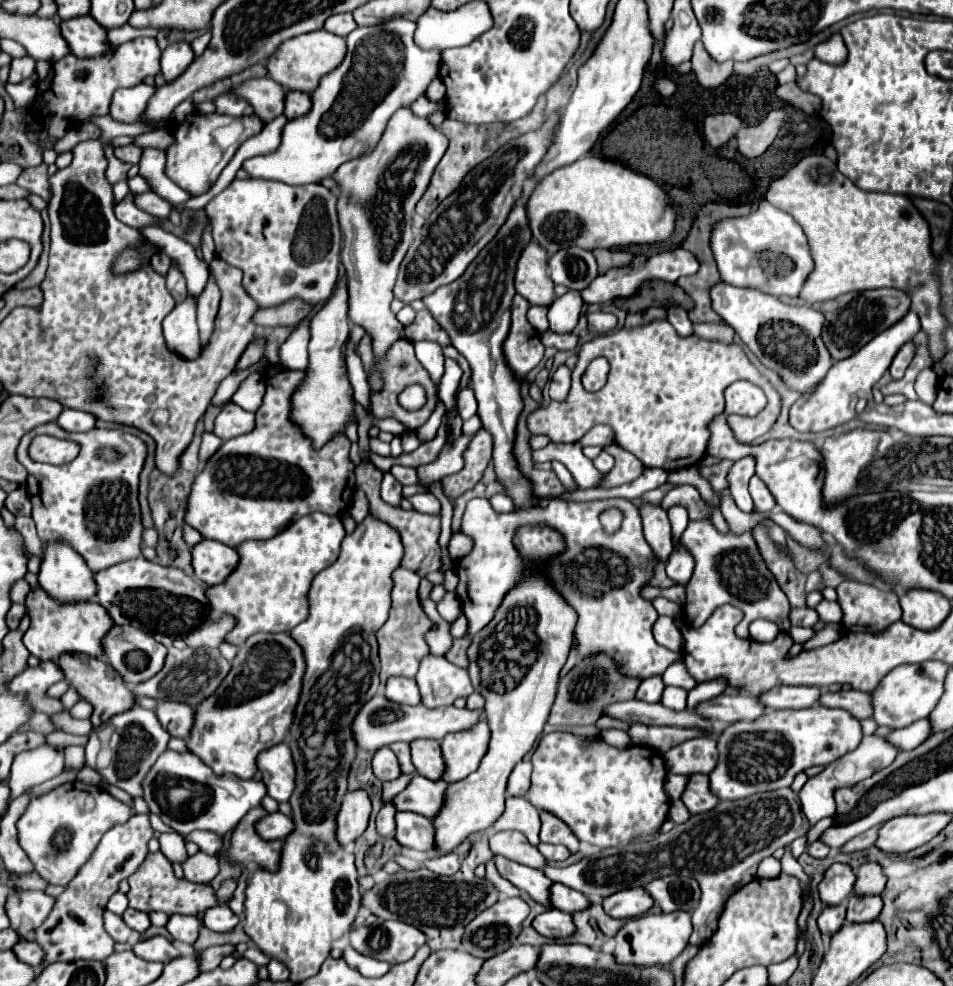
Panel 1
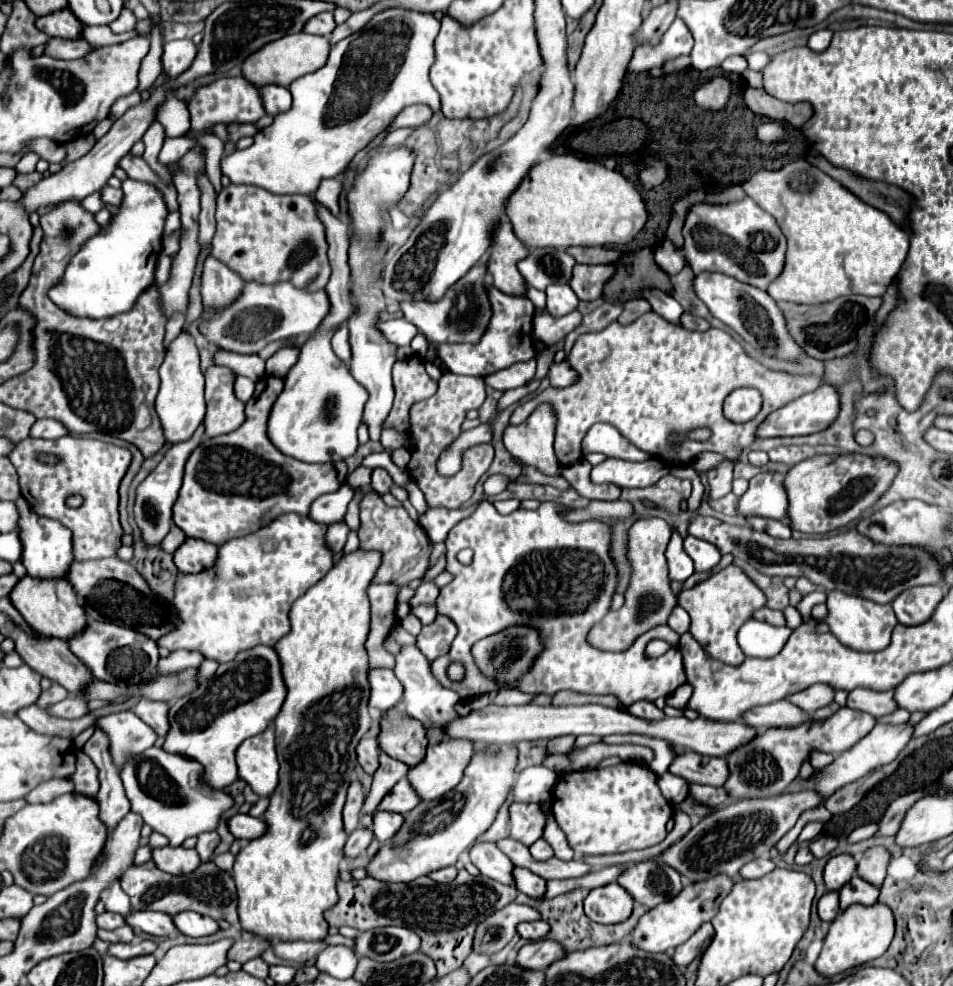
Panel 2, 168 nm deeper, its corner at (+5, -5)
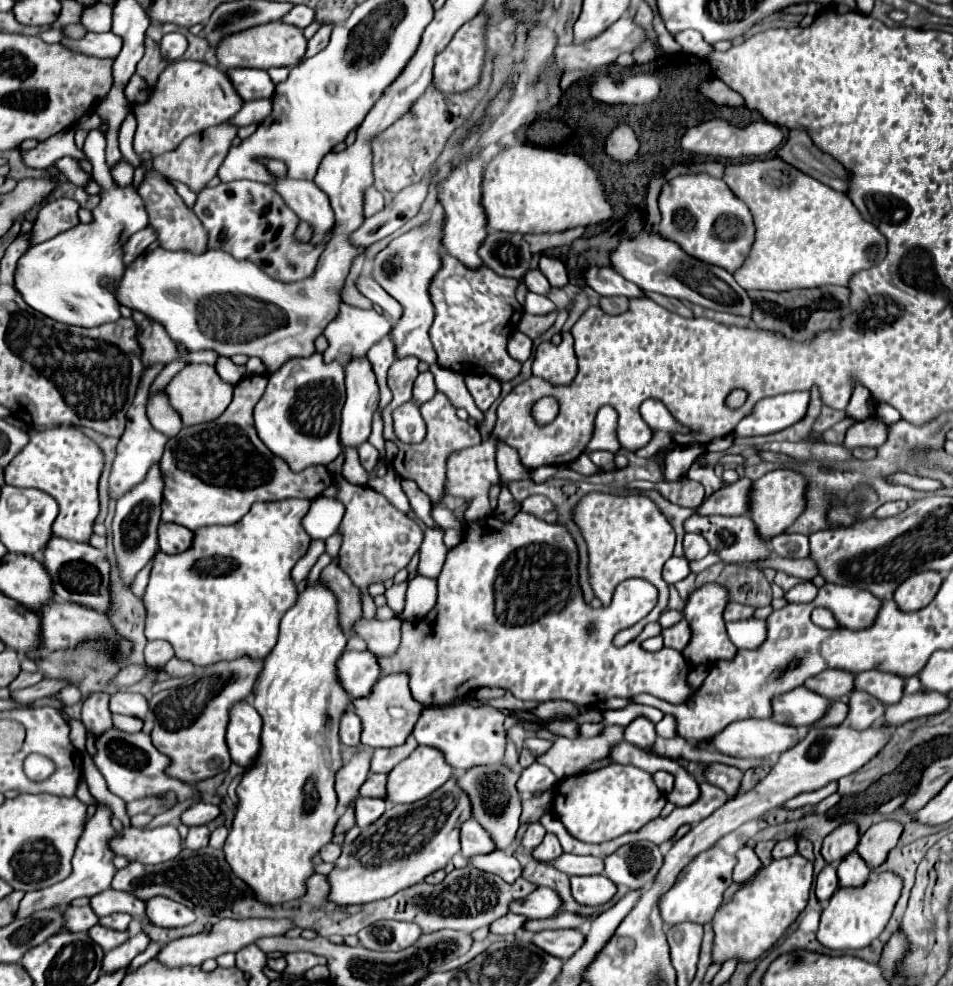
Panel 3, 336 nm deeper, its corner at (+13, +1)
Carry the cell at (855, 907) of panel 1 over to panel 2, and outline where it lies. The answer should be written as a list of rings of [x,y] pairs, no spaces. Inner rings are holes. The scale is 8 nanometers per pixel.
[[[853,876],[853,880],[839,890],[841,910],[845,910],[847,906],[851,906],[855,902],[871,906],[877,902],[877,898],[879,898],[879,888],[873,888],[869,882],[865,882],[859,876]]]

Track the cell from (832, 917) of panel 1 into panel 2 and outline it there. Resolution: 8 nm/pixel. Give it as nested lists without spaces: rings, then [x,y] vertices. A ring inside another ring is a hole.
[[[825,892],[817,904],[817,912],[825,922],[835,920],[835,916],[839,914],[839,892]]]

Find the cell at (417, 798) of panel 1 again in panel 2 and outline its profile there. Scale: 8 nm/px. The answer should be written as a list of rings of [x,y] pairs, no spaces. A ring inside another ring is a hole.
[[[401,778],[393,790],[381,800],[377,810],[389,810],[389,812],[399,812],[399,814],[407,814],[407,810],[413,810],[419,804],[419,796],[415,794],[415,790],[411,788],[407,778]]]

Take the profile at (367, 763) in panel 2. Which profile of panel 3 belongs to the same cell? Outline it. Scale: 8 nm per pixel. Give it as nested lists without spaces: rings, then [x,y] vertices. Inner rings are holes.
[[[347,712],[341,720],[341,730],[339,730],[339,736],[341,736],[341,742],[345,746],[353,746],[357,748],[359,746],[359,736],[361,736],[361,720],[357,714],[353,712]]]

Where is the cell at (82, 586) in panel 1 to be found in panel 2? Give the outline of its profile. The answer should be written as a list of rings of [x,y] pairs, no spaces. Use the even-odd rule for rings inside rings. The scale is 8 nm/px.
[[[19,498],[17,502],[19,510],[19,538],[23,544],[23,566],[27,568],[27,574],[37,578],[63,578],[67,574],[67,568],[73,560],[71,554],[71,530],[67,530],[63,524],[55,522],[53,518],[39,518],[37,514],[31,514],[31,506]]]

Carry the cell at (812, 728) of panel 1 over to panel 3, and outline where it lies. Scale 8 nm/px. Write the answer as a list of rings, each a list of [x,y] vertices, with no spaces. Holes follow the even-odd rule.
[[[853,692],[849,696],[849,712],[845,722],[849,722],[853,730],[867,730],[881,720],[883,712],[885,712],[883,704],[871,700],[871,696],[867,696],[865,692]]]

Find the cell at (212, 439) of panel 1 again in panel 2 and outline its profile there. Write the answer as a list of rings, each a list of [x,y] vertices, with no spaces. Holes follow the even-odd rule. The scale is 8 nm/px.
[[[181,332],[177,340],[171,342],[165,360],[159,368],[161,388],[155,398],[155,412],[161,420],[165,440],[169,444],[189,440],[205,416],[205,398],[203,398],[203,372],[199,368],[199,352],[191,334]]]

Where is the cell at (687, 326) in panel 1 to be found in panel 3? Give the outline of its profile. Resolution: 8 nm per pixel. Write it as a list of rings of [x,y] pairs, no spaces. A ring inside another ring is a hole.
[[[587,268],[585,272],[585,282],[599,292],[601,296],[627,296],[627,298],[645,298],[645,292],[625,280],[623,276],[619,276],[619,272],[615,272],[613,268]]]

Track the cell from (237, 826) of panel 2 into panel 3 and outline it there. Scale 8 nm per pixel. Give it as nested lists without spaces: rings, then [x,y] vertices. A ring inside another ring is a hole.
[[[197,802],[197,804],[193,804],[191,808],[187,808],[181,814],[181,822],[185,826],[201,826],[201,824],[213,822],[219,814],[221,814],[221,808],[219,806],[205,804],[205,802]]]

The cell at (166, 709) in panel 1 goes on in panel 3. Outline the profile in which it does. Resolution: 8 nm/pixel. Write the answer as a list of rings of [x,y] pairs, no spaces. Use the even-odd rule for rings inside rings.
[[[115,692],[111,696],[109,702],[109,710],[113,714],[127,714],[127,716],[135,716],[145,720],[149,706],[147,706],[147,698],[141,694],[131,694],[131,692]]]

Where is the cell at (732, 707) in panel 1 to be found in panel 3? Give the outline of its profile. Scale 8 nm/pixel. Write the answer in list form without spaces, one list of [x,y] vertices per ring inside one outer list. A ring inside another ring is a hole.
[[[799,686],[787,694],[775,696],[771,700],[773,720],[787,726],[811,726],[815,720],[819,720],[829,708],[829,700],[823,696],[815,696],[807,692],[807,688]]]

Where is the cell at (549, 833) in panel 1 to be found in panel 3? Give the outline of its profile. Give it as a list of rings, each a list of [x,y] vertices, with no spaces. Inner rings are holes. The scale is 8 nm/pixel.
[[[547,832],[547,834],[545,834],[545,840],[543,840],[531,854],[533,854],[535,860],[539,860],[539,862],[549,862],[549,860],[553,860],[555,856],[563,854],[563,850],[561,850],[561,844],[559,844],[557,836],[551,834],[551,832]]]

